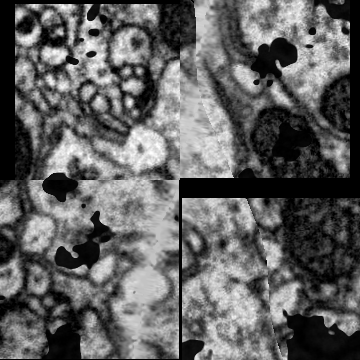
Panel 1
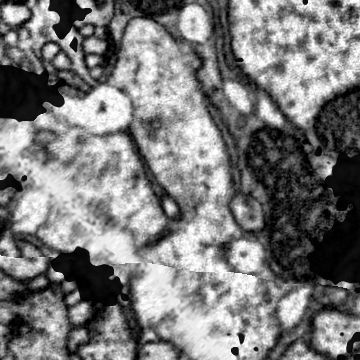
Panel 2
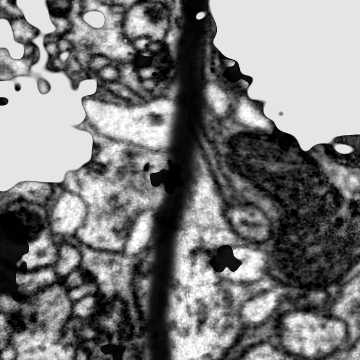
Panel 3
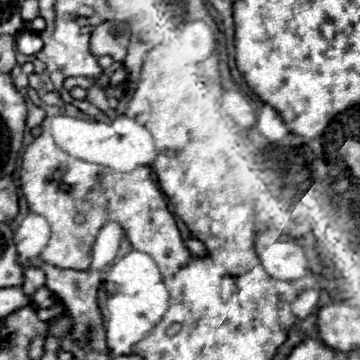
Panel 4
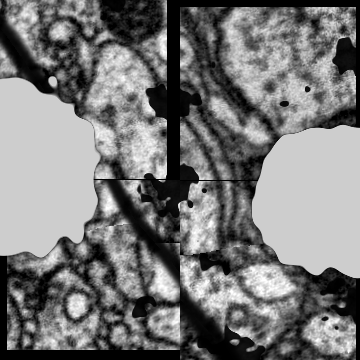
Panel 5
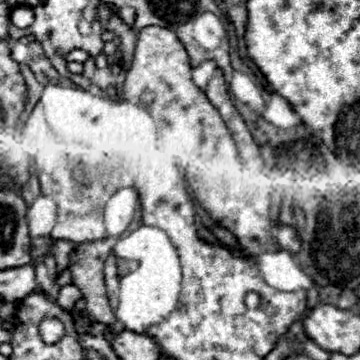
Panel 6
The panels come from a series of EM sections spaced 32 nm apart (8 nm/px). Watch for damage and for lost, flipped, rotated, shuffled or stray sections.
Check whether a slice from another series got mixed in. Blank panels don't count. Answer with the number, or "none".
none

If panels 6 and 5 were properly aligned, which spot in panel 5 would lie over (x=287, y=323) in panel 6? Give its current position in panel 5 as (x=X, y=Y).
(x=278, y=332)

